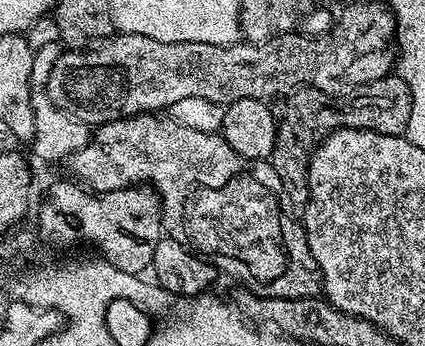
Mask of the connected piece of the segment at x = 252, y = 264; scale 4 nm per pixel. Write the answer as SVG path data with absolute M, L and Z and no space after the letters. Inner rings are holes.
M144 112L98 127L88 142L76 154L70 155L70 162L71 170L76 174L74 177L95 192L125 190L140 184L150 186L163 203L166 237L177 240L177 244L206 258L222 273L224 270L229 277L236 278L242 289L251 291L257 297L314 298L320 293L319 266L313 260L313 252L309 252L307 231L283 211L285 189L280 171L271 167L270 161L250 162L242 158L225 141L222 133L206 134L182 126L174 117Z

